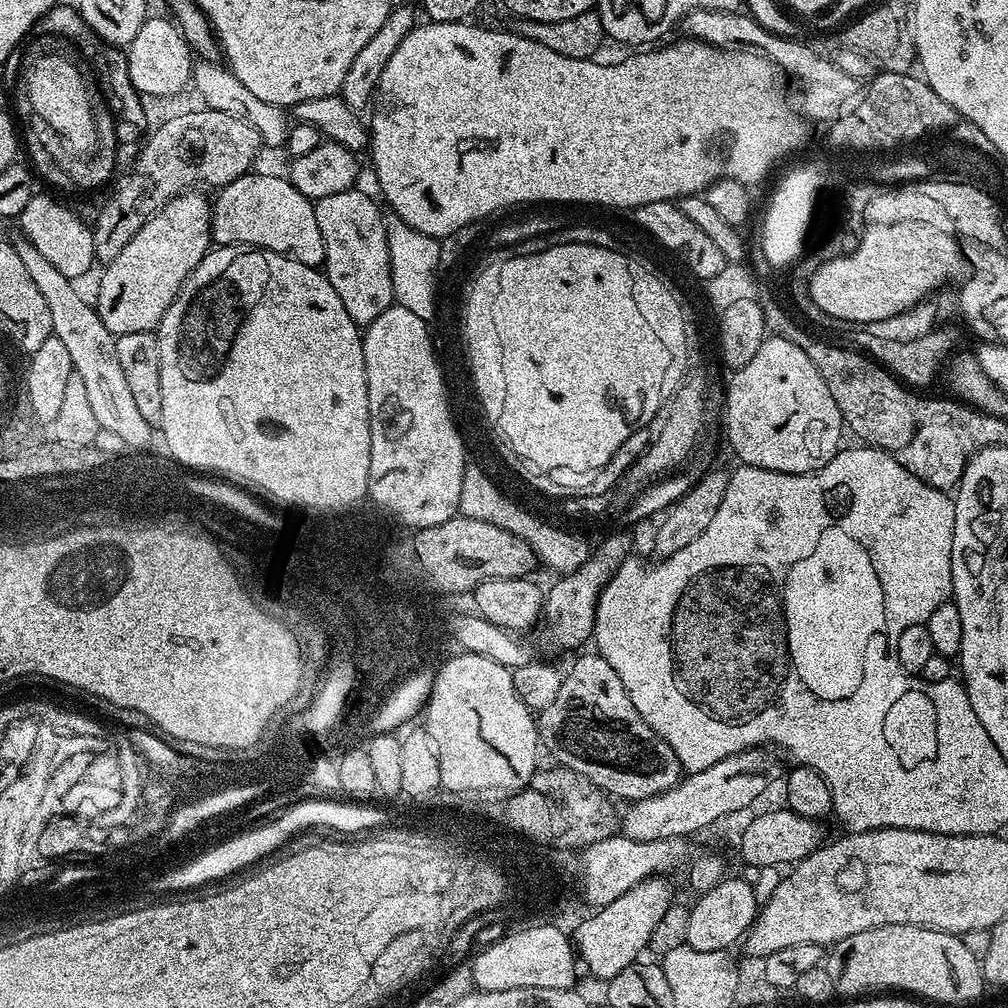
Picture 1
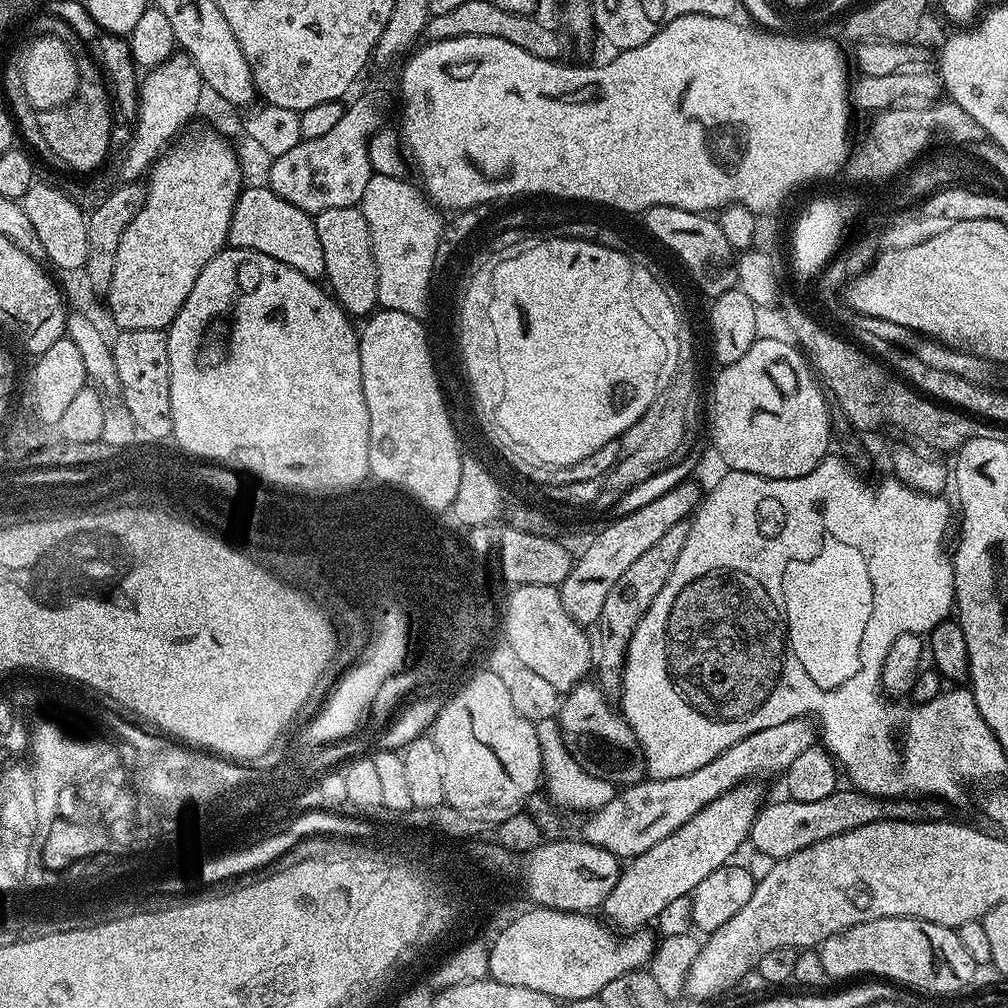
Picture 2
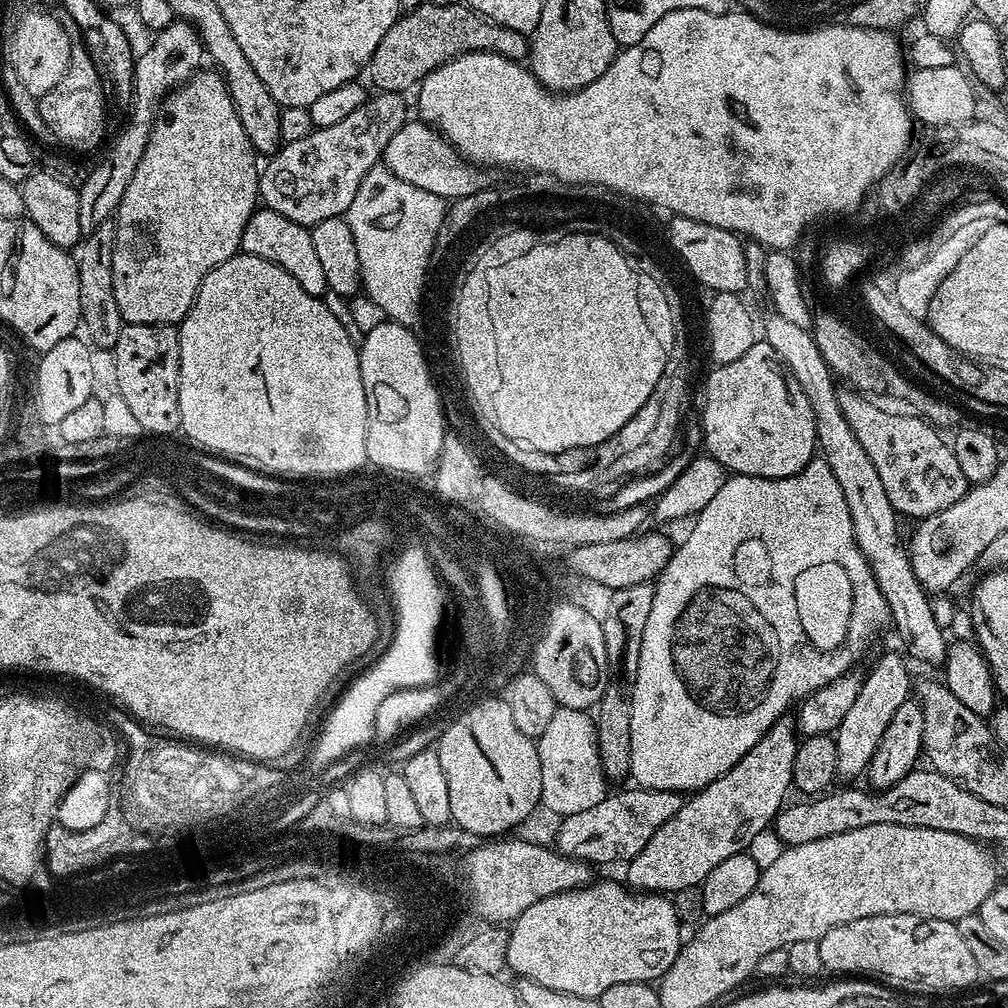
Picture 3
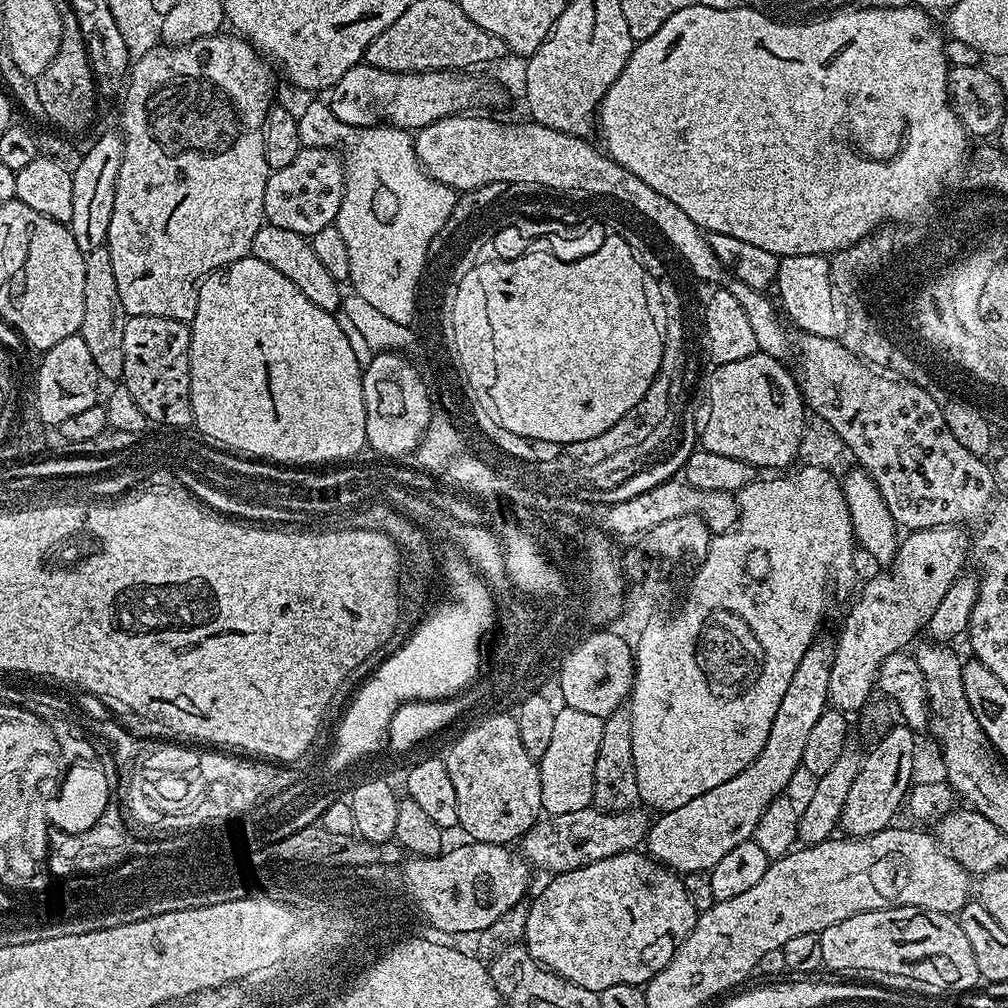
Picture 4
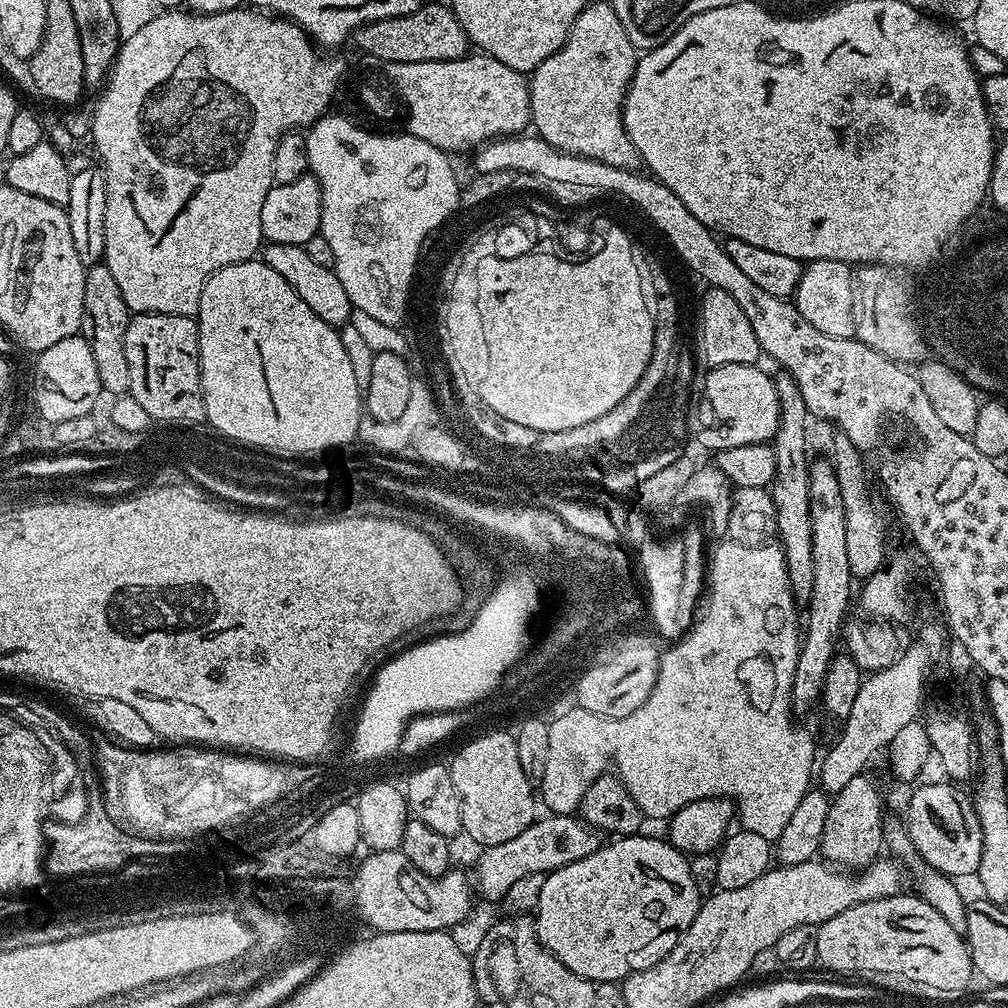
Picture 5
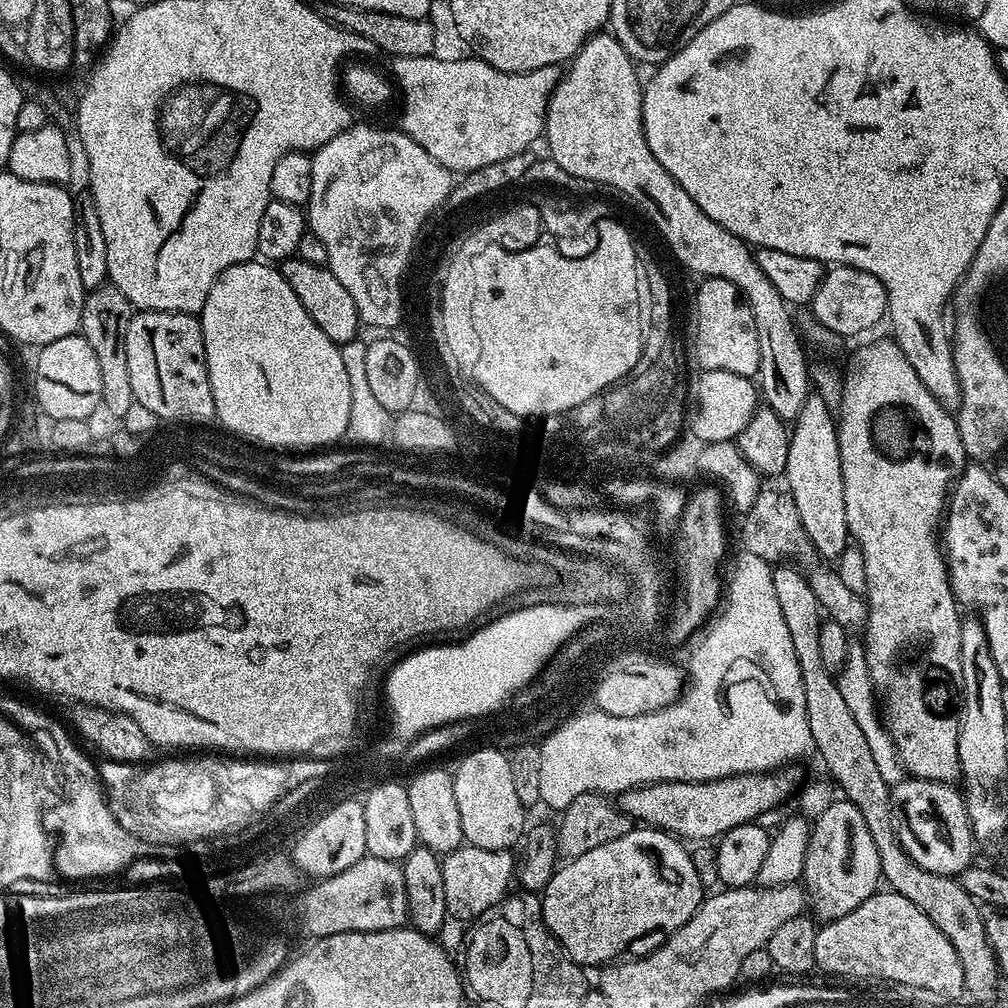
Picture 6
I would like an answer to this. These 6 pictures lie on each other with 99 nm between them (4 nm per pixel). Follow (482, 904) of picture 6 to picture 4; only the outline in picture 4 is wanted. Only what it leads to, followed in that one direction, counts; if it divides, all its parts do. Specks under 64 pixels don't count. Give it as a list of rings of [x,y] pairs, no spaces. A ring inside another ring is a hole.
[[[586,807],[570,810],[570,814],[545,815],[519,841],[518,848],[533,869],[541,868],[547,874],[559,874],[590,866],[590,862],[602,862],[602,858],[614,858],[623,852],[639,849],[645,843],[650,827],[647,811],[599,812]]]

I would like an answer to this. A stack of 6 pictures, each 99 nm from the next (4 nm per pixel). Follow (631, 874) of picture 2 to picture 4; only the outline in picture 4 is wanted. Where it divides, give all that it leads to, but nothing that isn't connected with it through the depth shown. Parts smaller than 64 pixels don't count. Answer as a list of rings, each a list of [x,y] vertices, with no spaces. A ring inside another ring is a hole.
[[[816,638],[805,652],[805,656],[794,669],[790,683],[786,685],[786,694],[782,694],[782,702],[778,711],[774,713],[774,722],[770,722],[770,734],[766,734],[766,746],[730,782],[722,782],[722,786],[714,786],[714,790],[706,790],[706,794],[698,794],[691,802],[685,802],[678,806],[678,810],[661,812],[651,821],[646,837],[646,852],[652,859],[663,864],[665,868],[671,868],[677,874],[686,872],[707,872],[715,866],[729,850],[734,850],[742,842],[753,839],[756,827],[762,818],[762,814],[781,795],[780,792],[792,780],[795,772],[801,771],[802,749],[810,738],[810,729],[816,725],[818,718],[829,707],[828,690],[830,688],[830,666],[834,666],[835,643],[831,639],[822,640]]]

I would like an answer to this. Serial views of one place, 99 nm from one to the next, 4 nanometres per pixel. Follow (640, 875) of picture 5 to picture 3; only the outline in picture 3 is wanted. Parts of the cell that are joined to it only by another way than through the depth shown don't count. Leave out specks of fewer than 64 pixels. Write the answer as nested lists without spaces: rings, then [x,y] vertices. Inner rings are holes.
[[[599,880],[587,884],[585,888],[572,888],[569,892],[559,892],[550,898],[542,898],[542,902],[534,902],[534,906],[530,906],[530,910],[523,912],[517,920],[511,921],[506,958],[508,959],[507,967],[513,968],[518,974],[517,977],[533,980],[550,990],[558,990],[566,994],[578,994],[582,998],[595,1000],[603,992],[610,990],[610,986],[618,986],[622,982],[638,982],[639,984],[656,982],[659,981],[666,970],[670,970],[674,958],[680,953],[682,947],[682,935],[680,936],[682,925],[676,913],[675,903],[664,894],[633,890],[627,883],[621,882],[619,884],[616,880]]]

